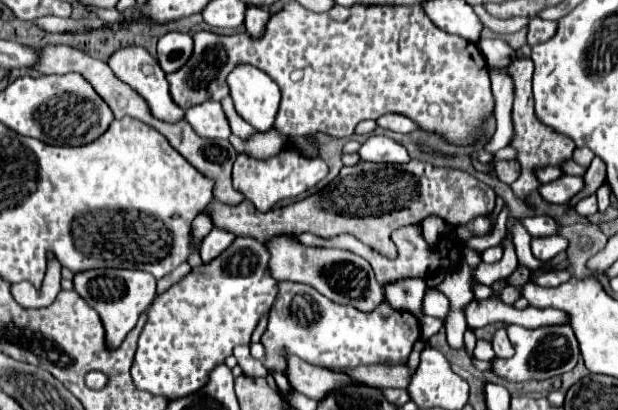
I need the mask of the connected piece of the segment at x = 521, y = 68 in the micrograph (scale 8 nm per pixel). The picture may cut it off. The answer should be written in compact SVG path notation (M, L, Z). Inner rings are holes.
M516 57L514 63L508 65L508 69L504 69L504 71L514 81L514 105L512 105L514 137L510 141L510 147L516 149L516 161L520 163L520 177L510 185L510 189L516 193L516 197L526 199L532 191L536 191L540 187L540 181L536 177L536 169L548 167L548 165L562 165L564 161L572 159L574 141L570 137L566 137L566 135L552 133L552 129L548 129L546 125L542 125L530 113L530 105L534 105L534 99L532 99L532 71L534 71L534 63L530 59Z

